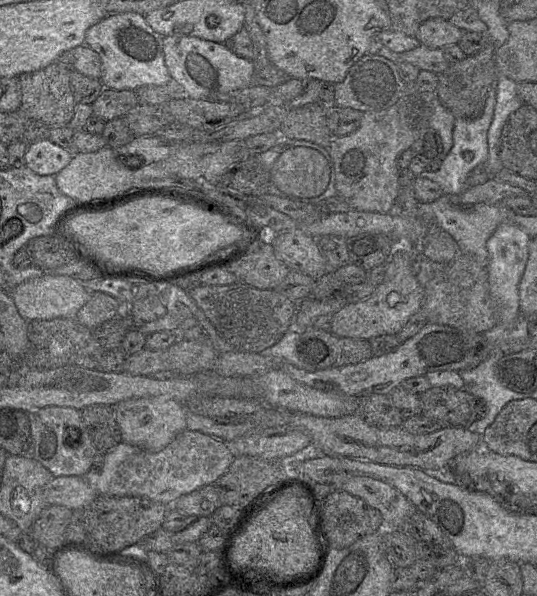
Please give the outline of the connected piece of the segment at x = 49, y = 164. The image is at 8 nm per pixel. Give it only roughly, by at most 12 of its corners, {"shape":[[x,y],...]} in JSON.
{"shape":[[49,138],[28,144],[25,166],[54,175],[73,153]]}

